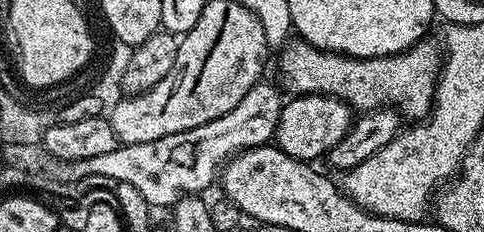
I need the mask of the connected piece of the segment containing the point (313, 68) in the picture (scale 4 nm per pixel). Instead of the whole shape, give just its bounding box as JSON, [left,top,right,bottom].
[280,38,444,122]

